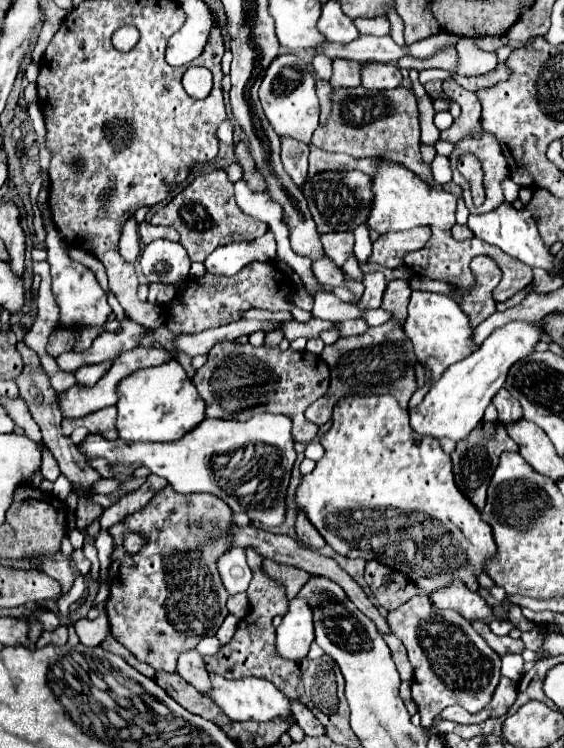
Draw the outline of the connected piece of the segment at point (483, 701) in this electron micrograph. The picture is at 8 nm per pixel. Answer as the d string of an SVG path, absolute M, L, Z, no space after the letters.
M420 593L412 599L408 599L404 605L388 613L388 625L392 633L404 643L410 663L414 667L414 683L412 683L412 697L418 705L422 727L428 727L434 717L446 709L448 705L462 705L470 713L478 713L488 705L488 657L490 647L486 647L486 641L472 629L472 623L450 609L436 609L430 603L430 597L426 593Z

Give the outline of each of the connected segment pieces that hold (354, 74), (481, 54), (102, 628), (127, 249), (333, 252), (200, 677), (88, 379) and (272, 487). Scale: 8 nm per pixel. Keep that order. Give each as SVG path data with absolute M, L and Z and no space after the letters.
M334 59L334 73L332 73L330 85L334 89L338 89L338 87L358 87L360 85L360 69L362 69L362 63L358 63L358 61Z
M472 39L458 41L458 75L484 75L496 69L498 57L492 51L482 51Z
M100 613L94 621L90 619L80 619L74 623L74 629L80 637L80 643L86 645L86 647L98 647L106 635L108 635L108 619L104 613Z
M128 219L122 227L120 235L120 255L128 261L134 263L140 253L140 235L138 235L138 223L134 219Z
M352 231L326 233L326 235L322 235L322 247L324 247L324 253L326 253L338 267L342 267L353 252L354 233L352 233Z
M198 651L182 653L182 659L178 659L178 673L182 679L186 679L190 685L194 685L200 693L210 693L212 683L206 671L204 657Z
M114 359L104 361L104 363L100 363L100 365L84 367L82 371L78 371L78 375L74 375L74 377L76 377L76 383L82 383L82 385L94 385L102 375L106 375L106 373L110 371L112 363L114 363Z
M258 413L252 419L240 421L224 421L224 419L204 419L190 433L170 443L122 443L122 439L108 441L100 439L100 435L88 435L84 443L78 447L86 461L104 457L112 467L148 467L154 475L160 475L168 481L168 485L176 493L212 493L224 499L234 513L248 513L252 523L260 527L280 527L284 523L286 509L286 489L290 481L290 471L296 461L294 439L290 435L290 419L286 415L274 413Z

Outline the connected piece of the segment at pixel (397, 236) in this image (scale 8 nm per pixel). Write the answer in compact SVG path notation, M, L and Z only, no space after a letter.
M414 227L408 231L384 233L374 241L374 251L368 263L380 263L388 269L398 269L404 265L404 255L422 249L430 237L428 227Z

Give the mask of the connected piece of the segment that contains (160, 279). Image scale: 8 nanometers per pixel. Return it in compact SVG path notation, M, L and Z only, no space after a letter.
M158 239L144 247L140 267L148 283L172 285L182 281L190 271L190 259L180 243Z

